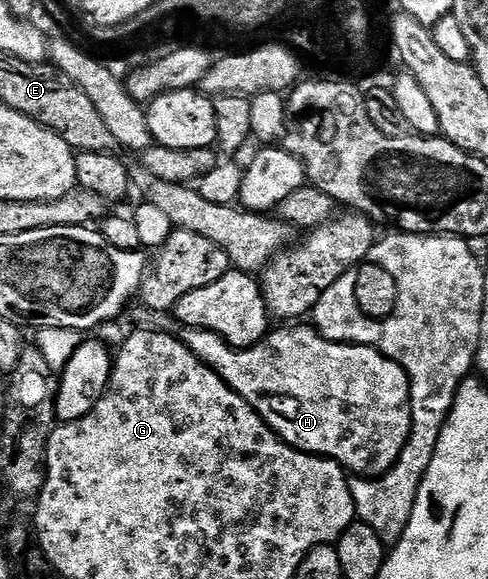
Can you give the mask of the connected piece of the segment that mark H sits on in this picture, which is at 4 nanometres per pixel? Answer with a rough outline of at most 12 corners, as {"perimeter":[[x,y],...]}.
{"perimeter":[[304,323],[178,338],[280,440],[360,479],[412,430],[408,377]]}

